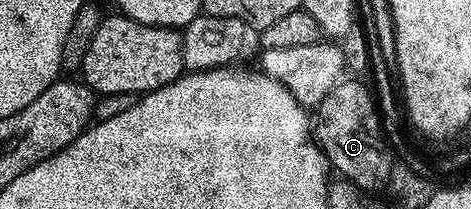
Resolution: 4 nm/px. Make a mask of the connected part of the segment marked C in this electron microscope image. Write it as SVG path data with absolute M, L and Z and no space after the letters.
M343 78L336 85L335 89L317 105L319 120L317 116L317 140L327 156L328 165L335 168L340 177L349 184L355 184L358 188L364 190L375 190L388 183L393 165L392 148L387 143L387 137L384 135L384 123L381 119L381 113L377 107L376 97L372 89L362 84L363 80L359 78Z

